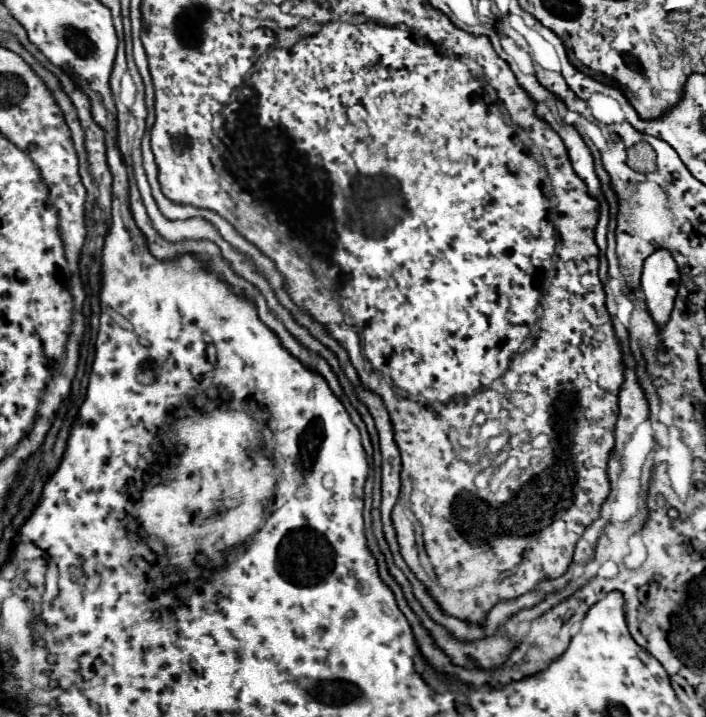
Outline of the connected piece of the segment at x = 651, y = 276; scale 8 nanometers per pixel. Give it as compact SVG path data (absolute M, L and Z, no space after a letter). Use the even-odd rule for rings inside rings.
M658 249L644 261L642 291L646 295L648 311L656 325L664 327L670 319L670 311L676 299L680 271L676 261L666 249Z

